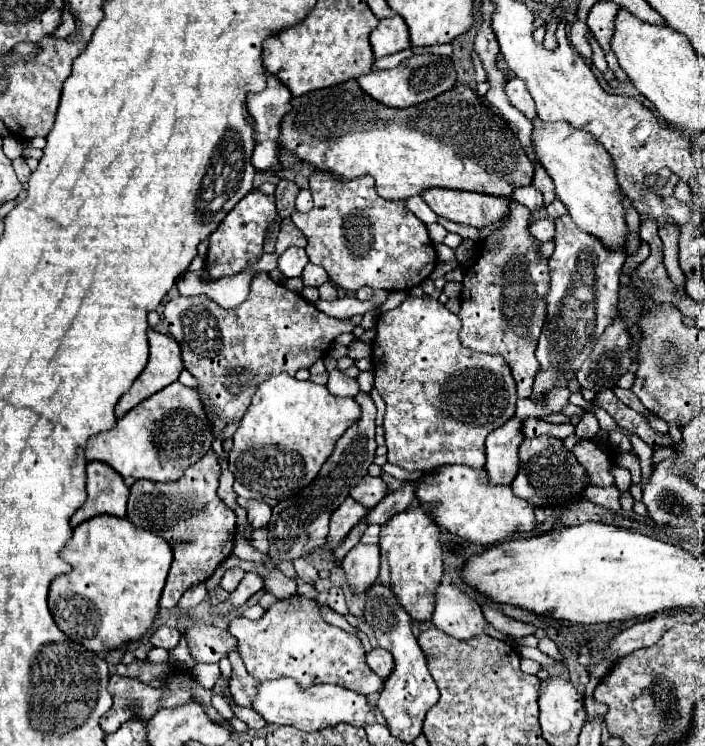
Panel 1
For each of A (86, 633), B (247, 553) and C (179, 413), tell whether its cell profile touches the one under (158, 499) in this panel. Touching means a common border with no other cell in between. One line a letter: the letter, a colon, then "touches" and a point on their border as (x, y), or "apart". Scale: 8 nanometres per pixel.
A: touches (167, 544)
B: touches (233, 545)
C: touches (179, 477)

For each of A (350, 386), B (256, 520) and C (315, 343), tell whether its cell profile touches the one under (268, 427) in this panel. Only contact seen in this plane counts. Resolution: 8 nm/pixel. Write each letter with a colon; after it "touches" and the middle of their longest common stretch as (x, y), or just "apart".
A: touches (335, 394)
B: touches (256, 499)
C: touches (257, 387)

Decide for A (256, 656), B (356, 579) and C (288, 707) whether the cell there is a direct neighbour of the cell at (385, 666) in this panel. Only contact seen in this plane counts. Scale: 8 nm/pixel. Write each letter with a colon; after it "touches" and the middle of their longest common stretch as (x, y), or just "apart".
A: touches (371, 668)
B: apart
C: apart

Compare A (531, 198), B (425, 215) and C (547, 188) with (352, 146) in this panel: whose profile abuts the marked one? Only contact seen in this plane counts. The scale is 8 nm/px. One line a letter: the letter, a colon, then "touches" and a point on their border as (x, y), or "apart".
A: touches (519, 187)
B: touches (411, 196)
C: touches (533, 173)

